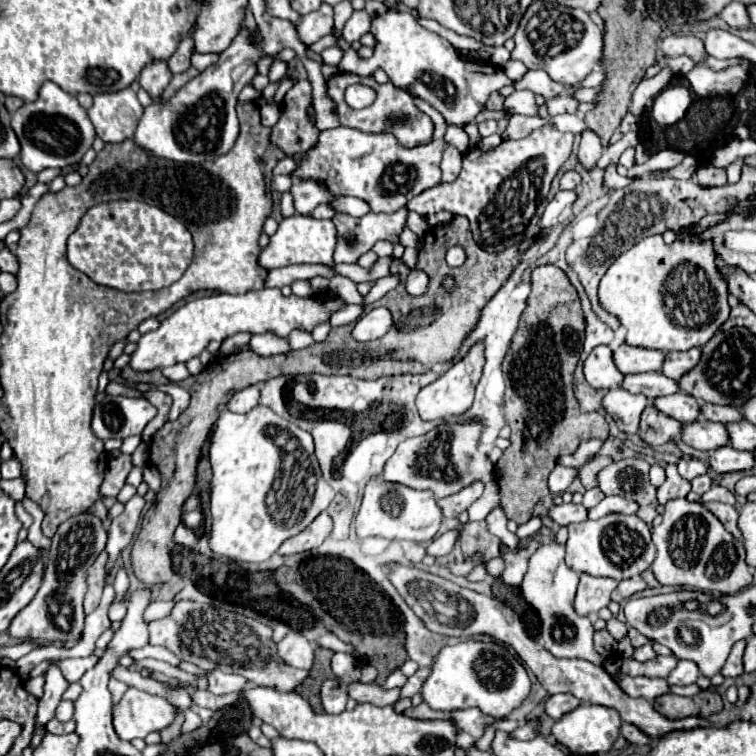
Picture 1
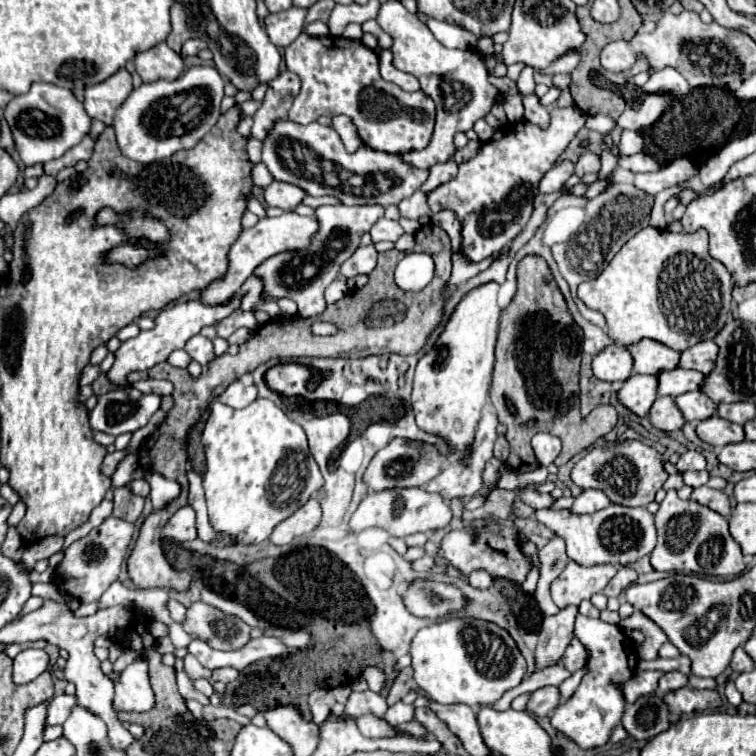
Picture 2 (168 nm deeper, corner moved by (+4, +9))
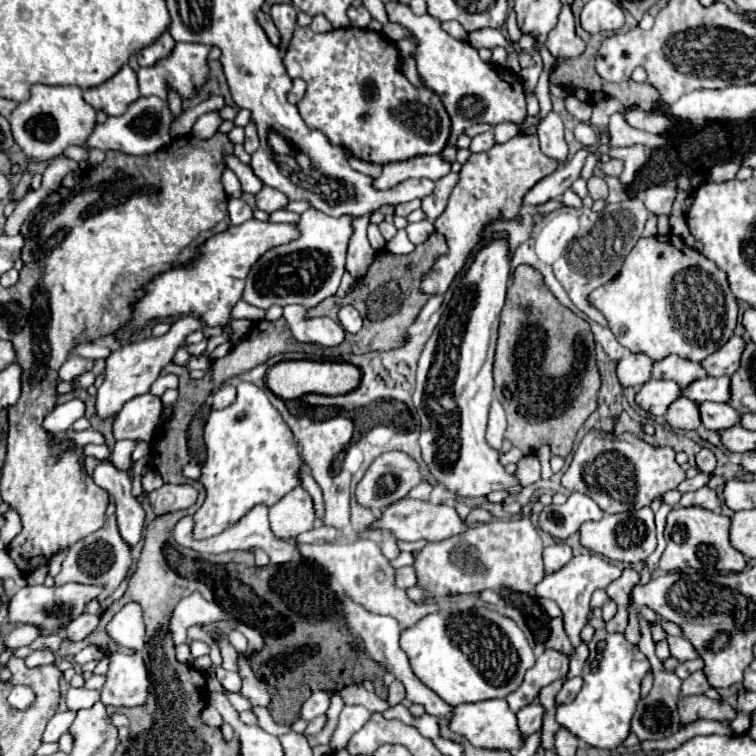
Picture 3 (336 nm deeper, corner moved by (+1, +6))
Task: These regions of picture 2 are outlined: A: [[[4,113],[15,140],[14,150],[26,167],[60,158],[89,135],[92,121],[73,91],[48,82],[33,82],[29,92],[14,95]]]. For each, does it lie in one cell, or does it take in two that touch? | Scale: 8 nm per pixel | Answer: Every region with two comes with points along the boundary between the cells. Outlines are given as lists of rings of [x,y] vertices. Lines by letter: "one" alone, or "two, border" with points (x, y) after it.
A: one

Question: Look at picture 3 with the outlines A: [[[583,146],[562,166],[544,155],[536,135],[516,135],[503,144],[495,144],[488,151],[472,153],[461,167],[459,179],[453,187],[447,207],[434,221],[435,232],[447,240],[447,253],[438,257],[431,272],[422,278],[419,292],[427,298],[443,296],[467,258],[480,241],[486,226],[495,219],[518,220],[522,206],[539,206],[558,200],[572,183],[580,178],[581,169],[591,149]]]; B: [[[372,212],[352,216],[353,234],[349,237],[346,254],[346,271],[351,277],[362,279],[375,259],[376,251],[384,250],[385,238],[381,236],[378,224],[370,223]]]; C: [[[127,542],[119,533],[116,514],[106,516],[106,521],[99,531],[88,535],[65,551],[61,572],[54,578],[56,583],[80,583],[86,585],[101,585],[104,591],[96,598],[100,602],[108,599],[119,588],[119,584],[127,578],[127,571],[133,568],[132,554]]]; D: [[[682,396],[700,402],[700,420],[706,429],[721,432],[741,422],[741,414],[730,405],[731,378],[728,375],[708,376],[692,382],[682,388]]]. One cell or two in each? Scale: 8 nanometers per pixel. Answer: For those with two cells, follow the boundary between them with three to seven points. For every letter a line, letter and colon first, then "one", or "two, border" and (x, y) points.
A: two, border (560, 166), (539, 180), (522, 197), (522, 205)
B: two, border (370, 223), (366, 228), (367, 240), (375, 251)
C: one
D: two, border (700, 402), (710, 400), (727, 402), (729, 404)

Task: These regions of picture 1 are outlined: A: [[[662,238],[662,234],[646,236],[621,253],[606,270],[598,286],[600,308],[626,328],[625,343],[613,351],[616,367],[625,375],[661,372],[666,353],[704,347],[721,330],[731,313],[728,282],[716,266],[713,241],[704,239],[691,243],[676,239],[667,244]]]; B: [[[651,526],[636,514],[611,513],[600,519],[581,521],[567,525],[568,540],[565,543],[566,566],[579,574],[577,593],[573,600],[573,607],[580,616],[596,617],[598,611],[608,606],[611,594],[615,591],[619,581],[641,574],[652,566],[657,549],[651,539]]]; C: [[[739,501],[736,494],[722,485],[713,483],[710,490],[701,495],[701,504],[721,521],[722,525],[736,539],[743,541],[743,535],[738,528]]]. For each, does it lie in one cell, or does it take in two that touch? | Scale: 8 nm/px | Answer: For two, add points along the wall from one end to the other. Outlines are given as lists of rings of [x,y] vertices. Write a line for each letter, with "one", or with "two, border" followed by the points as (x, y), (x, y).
A: two, border (625, 343), (632, 346), (656, 348), (665, 354)
B: two, border (579, 574), (584, 572), (594, 576), (607, 576), (618, 581)
C: two, border (703, 504), (708, 501), (721, 501), (737, 505)

